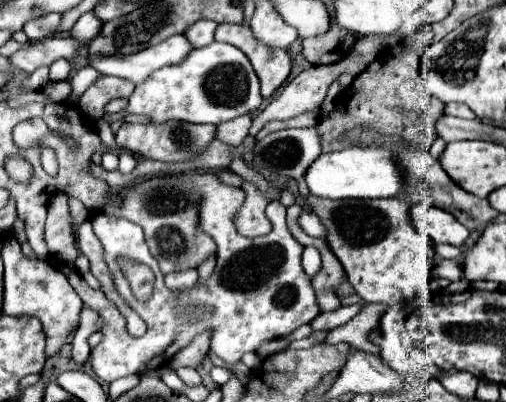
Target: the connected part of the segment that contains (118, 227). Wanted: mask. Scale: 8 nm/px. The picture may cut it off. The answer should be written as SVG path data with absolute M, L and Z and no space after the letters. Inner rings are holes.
M180 173L178 177L192 181L198 191L200 191L200 225L202 229L216 241L218 245L218 261L214 275L206 283L197 283L189 292L176 293L166 289L162 281L162 273L158 269L156 259L150 255L144 231L130 223L124 217L112 217L108 213L96 213L92 217L94 233L104 245L106 251L106 263L110 271L114 273L116 287L120 295L140 313L140 317L146 321L148 329L142 337L132 337L126 333L124 327L124 317L118 311L110 311L110 301L105 297L103 292L91 288L81 275L78 275L74 269L70 273L70 285L76 289L79 297L96 309L104 321L102 325L103 338L98 347L92 349L92 369L94 373L106 381L112 383L118 377L126 375L136 375L146 369L146 365L160 365L166 363L174 353L178 353L182 347L186 347L196 333L202 329L212 329L212 351L224 359L230 371L234 363L242 359L244 353L256 351L258 345L266 339L274 337L286 337L294 329L298 329L304 323L312 323L312 319L320 313L316 293L312 287L310 277L302 269L302 251L304 247L292 237L286 225L286 207L278 201L268 203L268 219L272 221L272 233L266 237L258 239L248 239L242 237L234 223L232 215L234 211L242 205L244 201L244 191L236 187L228 187L220 183L212 173ZM248 249L248 251L246 251ZM118 257L132 259L138 263L148 265L154 275L154 291L146 301L138 301L130 287L128 281L124 279L124 273L120 271L120 265L116 263ZM182 309L188 311L186 317L178 315Z

